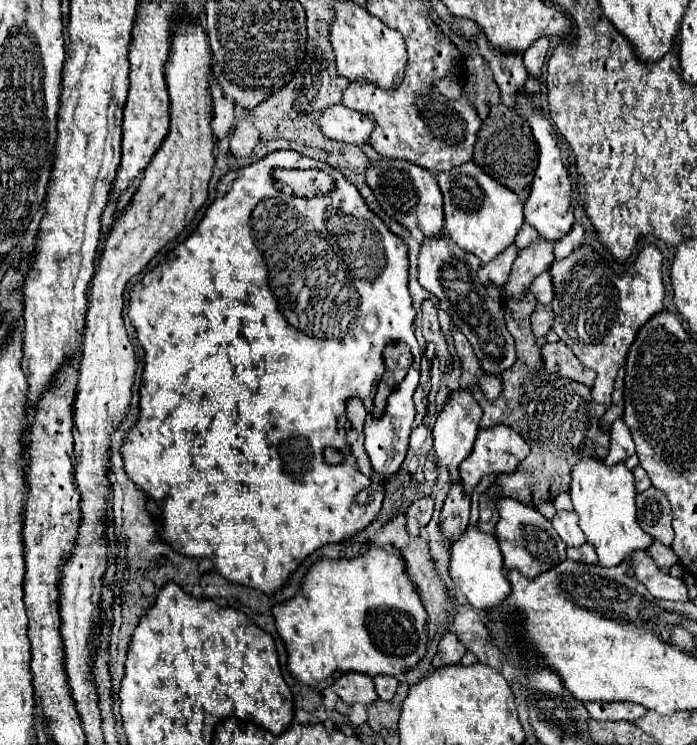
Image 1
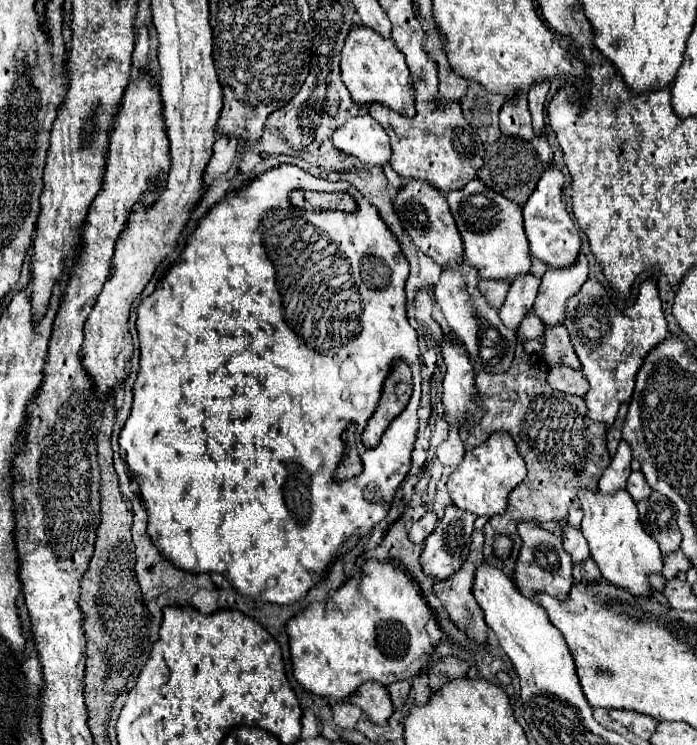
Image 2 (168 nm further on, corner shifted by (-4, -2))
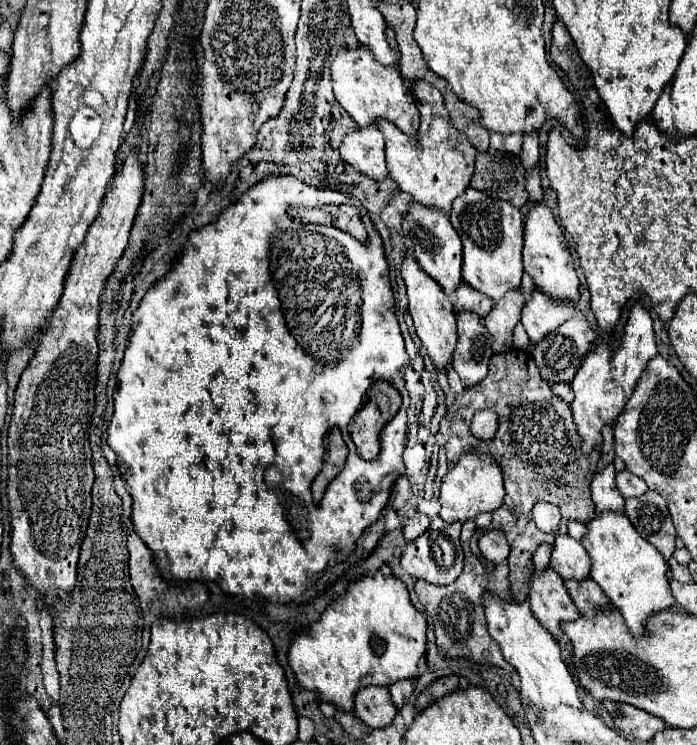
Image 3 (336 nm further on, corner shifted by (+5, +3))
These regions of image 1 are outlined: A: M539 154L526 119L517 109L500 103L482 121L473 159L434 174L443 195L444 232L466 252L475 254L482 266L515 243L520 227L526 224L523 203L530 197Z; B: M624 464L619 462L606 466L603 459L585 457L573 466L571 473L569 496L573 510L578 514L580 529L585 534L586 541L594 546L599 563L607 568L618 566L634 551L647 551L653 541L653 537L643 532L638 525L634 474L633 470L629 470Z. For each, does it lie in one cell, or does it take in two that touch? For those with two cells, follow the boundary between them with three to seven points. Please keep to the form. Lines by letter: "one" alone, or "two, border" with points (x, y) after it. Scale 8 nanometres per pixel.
A: two, border (473, 158), (473, 161), (480, 168), (500, 184), (514, 192), (522, 203)
B: one

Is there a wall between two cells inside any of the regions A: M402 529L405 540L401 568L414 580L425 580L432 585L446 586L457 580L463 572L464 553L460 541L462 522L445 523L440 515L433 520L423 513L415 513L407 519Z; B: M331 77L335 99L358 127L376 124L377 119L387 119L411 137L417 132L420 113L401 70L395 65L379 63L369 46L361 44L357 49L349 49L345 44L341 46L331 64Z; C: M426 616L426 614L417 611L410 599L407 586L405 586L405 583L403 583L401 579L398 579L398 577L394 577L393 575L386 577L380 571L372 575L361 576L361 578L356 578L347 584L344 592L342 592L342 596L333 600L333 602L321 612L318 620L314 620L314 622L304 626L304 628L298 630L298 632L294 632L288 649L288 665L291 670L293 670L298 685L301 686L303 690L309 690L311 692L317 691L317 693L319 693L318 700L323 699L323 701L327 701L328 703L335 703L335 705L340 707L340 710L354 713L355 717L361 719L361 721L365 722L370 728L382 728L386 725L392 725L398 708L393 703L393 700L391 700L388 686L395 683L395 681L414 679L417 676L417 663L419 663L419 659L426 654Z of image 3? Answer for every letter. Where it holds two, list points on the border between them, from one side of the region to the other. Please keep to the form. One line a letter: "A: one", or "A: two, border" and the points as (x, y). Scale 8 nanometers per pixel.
A: two, border (431, 520), (428, 527), (420, 535), (408, 542)
B: one
C: two, border (387, 686), (372, 684), (363, 686), (353, 696), (352, 711)

